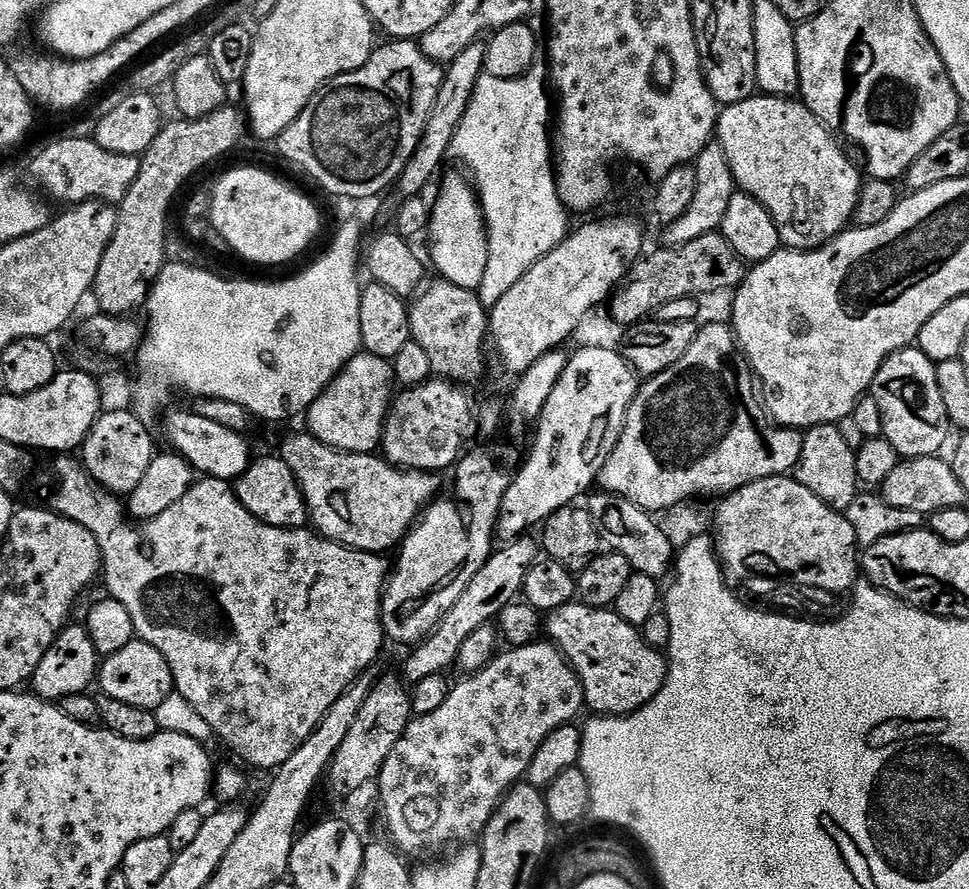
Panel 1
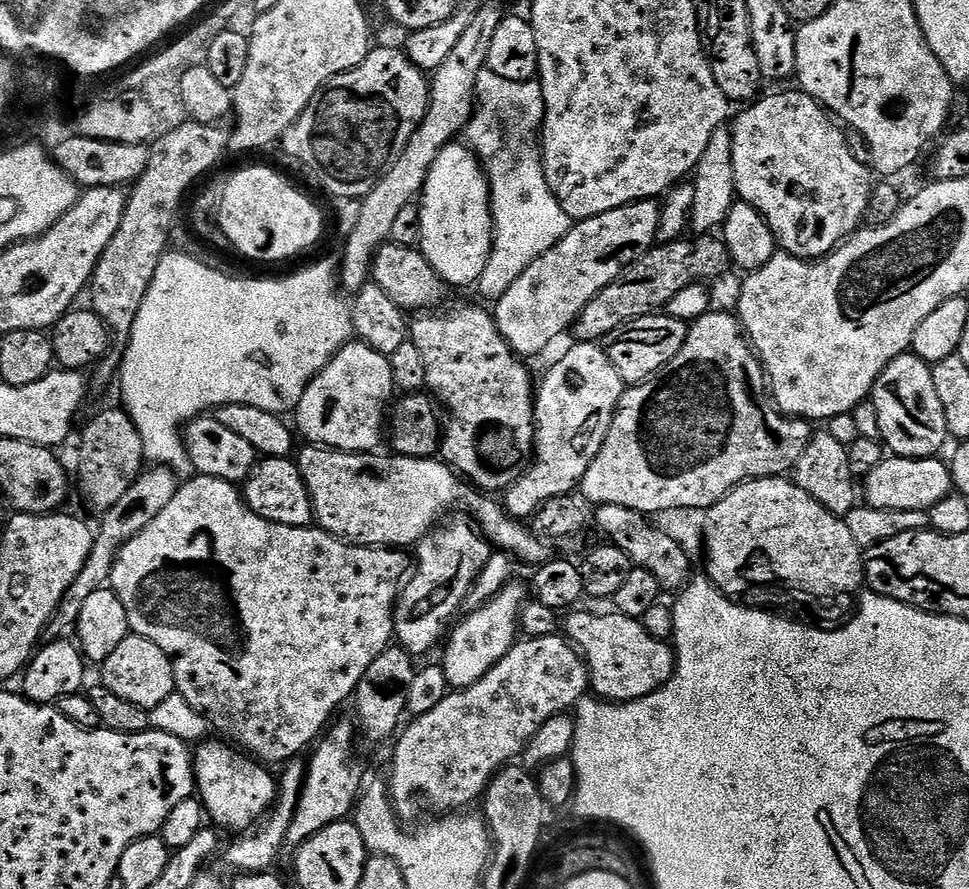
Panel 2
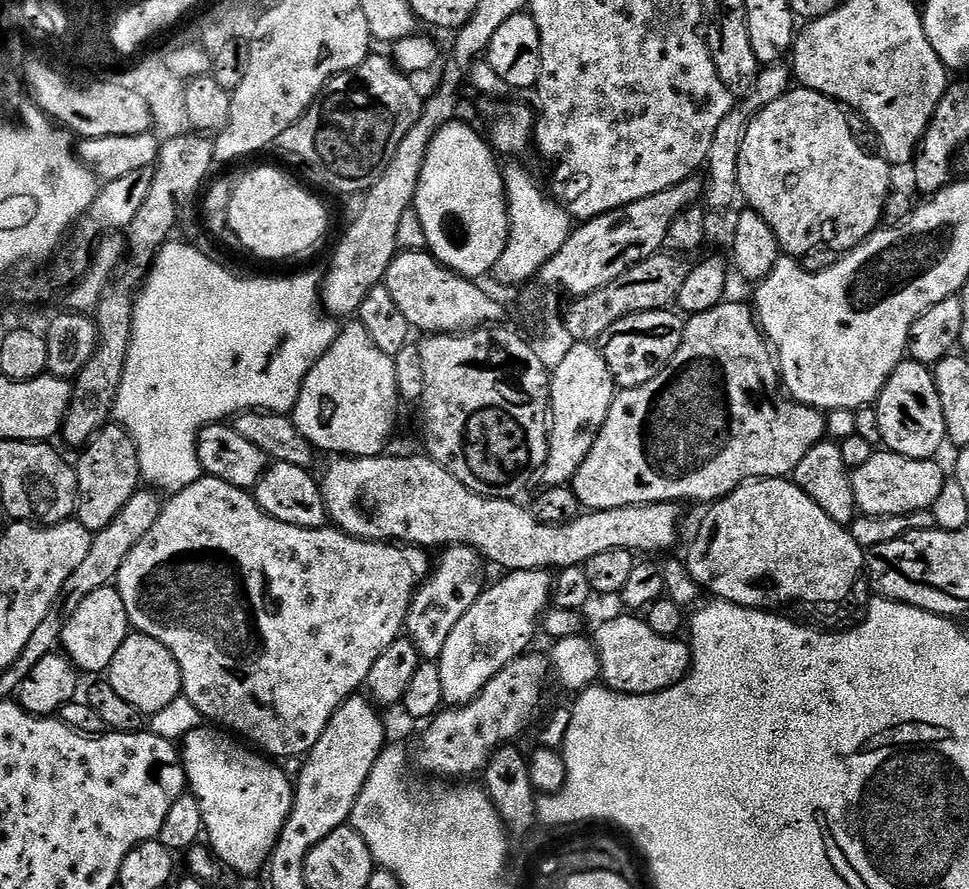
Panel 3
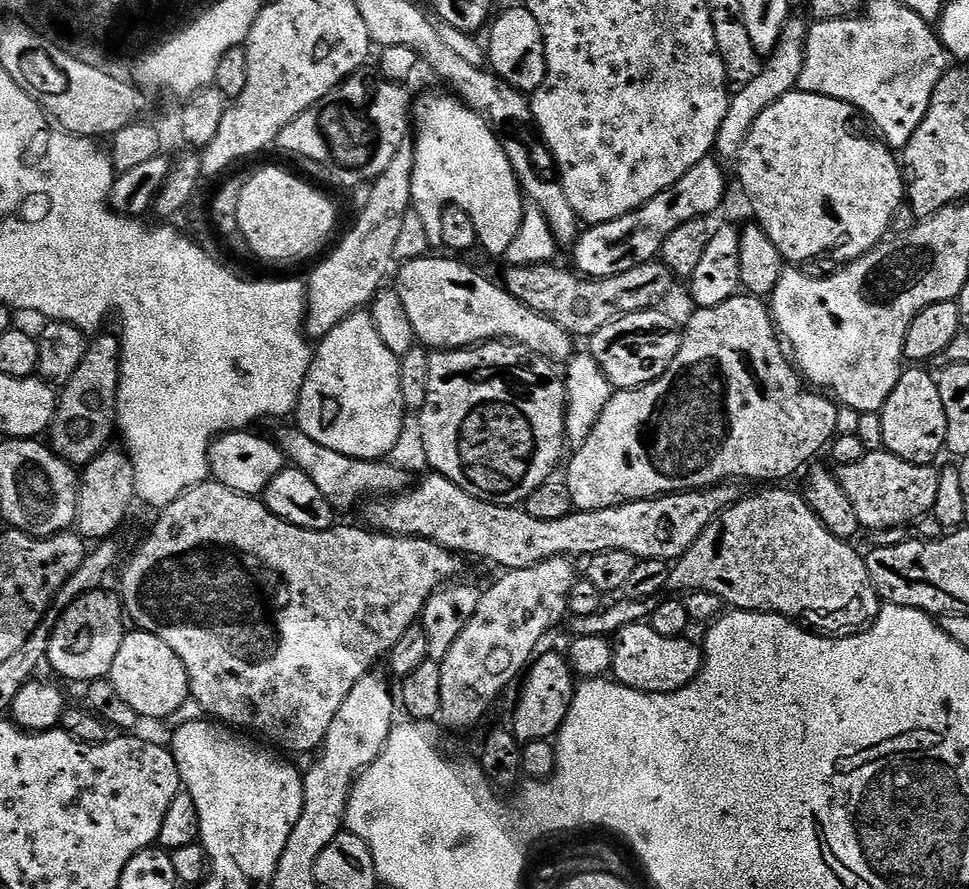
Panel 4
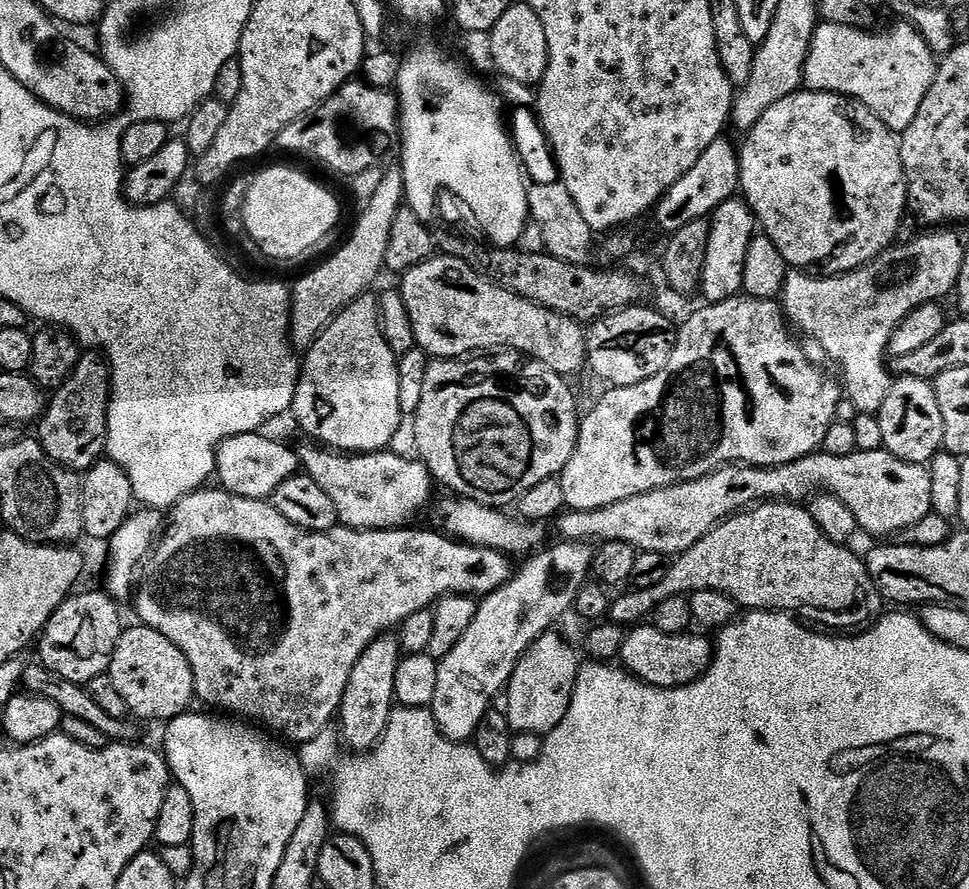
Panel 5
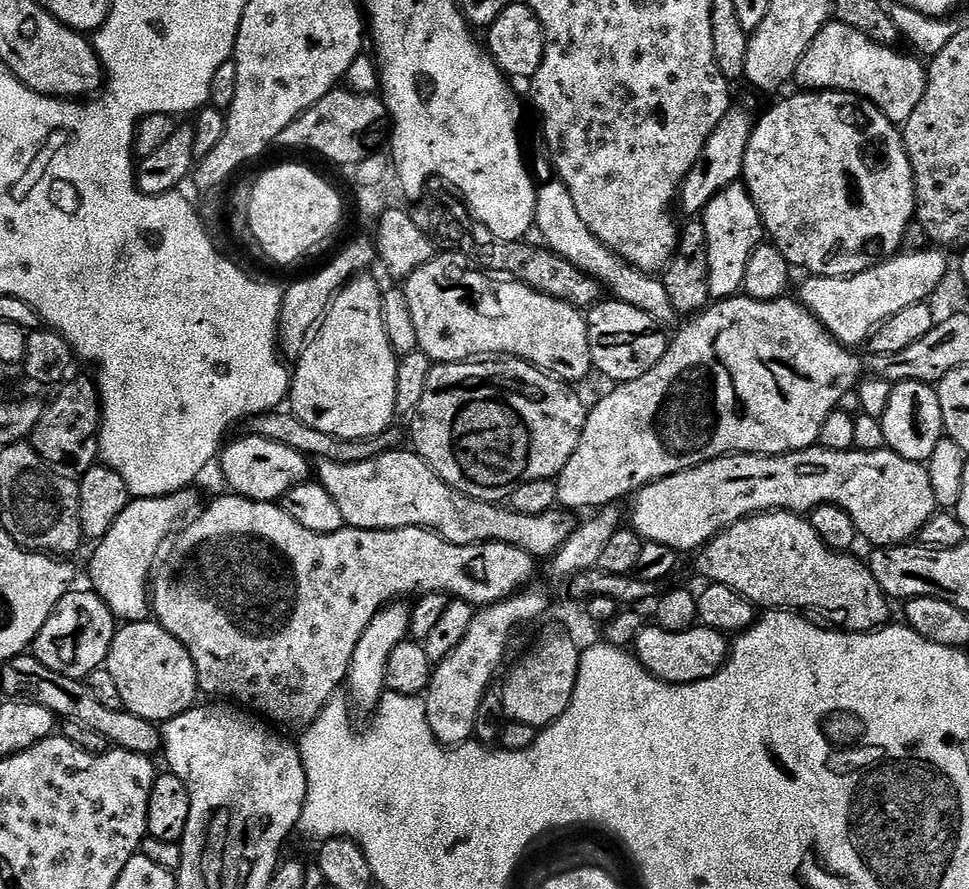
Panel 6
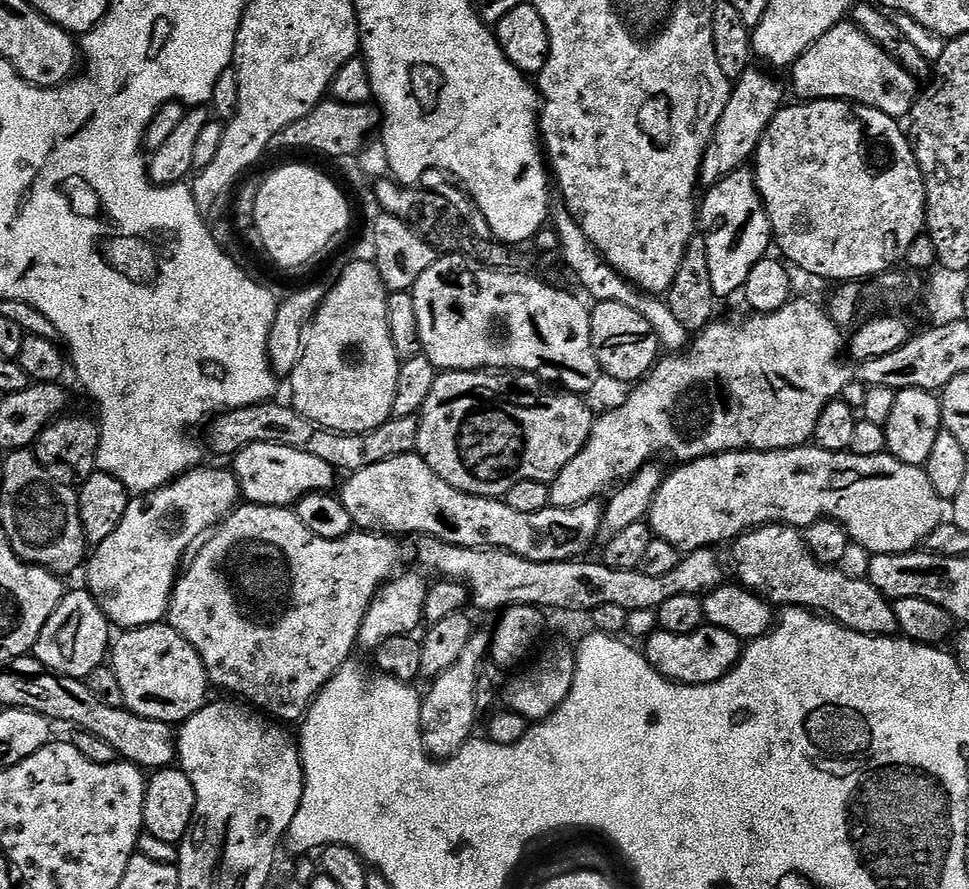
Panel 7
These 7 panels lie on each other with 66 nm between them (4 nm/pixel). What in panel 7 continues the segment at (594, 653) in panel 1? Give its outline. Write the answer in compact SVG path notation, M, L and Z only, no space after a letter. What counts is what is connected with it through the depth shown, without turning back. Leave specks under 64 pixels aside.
M711 626L699 628L690 634L670 634L657 630L646 641L646 655L652 663L652 669L678 684L718 682L739 662L741 651L742 642L739 638Z

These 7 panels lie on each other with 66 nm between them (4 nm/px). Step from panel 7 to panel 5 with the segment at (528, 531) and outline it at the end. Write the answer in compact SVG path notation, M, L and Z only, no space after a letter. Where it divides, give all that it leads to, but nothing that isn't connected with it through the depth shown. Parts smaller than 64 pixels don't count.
M308 442L298 455L303 475L314 478L334 502L337 521L345 528L371 530L411 525L415 521L412 519L427 506L434 489L432 474L423 462L392 451L345 454Z

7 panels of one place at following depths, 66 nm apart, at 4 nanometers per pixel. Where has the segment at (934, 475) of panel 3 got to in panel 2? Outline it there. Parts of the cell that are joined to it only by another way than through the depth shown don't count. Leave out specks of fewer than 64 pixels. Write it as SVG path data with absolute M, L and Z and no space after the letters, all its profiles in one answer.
M889 455L870 474L863 477L862 496L866 499L867 507L876 508L880 513L890 510L922 510L927 512L942 498L953 491L952 475L947 463L940 458L915 460L905 456Z

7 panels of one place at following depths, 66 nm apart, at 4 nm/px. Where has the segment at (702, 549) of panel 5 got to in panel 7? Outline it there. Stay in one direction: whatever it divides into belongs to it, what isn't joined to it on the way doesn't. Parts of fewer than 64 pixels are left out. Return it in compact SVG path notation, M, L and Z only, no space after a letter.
M765 524L754 528L751 532L736 537L731 548L732 568L736 571L735 579L748 591L764 597L773 606L815 610L817 613L835 620L844 628L867 636L895 636L900 632L895 607L887 596L882 595L866 578L860 577L859 580L856 576L847 576L846 573L840 572L844 570L839 567L819 564L814 558L814 554L810 554L803 535L797 529L788 527L787 524Z

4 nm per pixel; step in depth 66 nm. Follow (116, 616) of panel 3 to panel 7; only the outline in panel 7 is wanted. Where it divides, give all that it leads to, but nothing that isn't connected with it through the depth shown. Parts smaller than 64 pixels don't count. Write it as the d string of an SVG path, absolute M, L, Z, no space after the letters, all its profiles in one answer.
M72 590L65 591L62 602L59 604L59 606L56 607L54 614L50 614L50 618L46 622L46 626L42 626L42 632L38 634L38 638L36 639L36 647L34 649L36 660L38 662L42 662L42 666L46 666L47 668L54 670L58 674L69 676L70 678L74 678L75 680L83 680L85 676L88 676L90 674L90 670L101 667L101 665L105 663L106 657L109 655L110 636L108 640L108 628L110 629L110 621L98 606L98 602L93 598L91 592L87 590L81 590L81 592L72 592Z

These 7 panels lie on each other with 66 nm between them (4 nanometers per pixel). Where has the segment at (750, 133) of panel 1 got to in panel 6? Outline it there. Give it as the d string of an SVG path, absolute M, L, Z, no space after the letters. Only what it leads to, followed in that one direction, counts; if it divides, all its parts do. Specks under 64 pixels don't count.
M805 91L804 96L792 96L781 104L776 104L764 117L755 121L750 138L750 146L746 148L746 162L742 183L747 188L754 206L758 206L760 221L764 224L767 239L782 255L787 258L793 269L801 268L813 277L818 276L856 276L865 272L882 260L889 259L901 251L906 228L914 221L916 214L916 183L912 173L912 163L904 145L901 129L886 118L875 104L855 96L852 92L817 92Z

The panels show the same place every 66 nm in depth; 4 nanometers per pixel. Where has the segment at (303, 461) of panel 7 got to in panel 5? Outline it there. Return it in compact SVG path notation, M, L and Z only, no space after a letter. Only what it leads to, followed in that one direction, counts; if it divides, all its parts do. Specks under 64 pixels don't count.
M247 432L226 438L216 449L216 475L219 487L225 492L254 498L255 500L268 500L286 482L286 478L297 475L301 471L300 457L297 449L287 448L276 440L264 436L260 432Z

